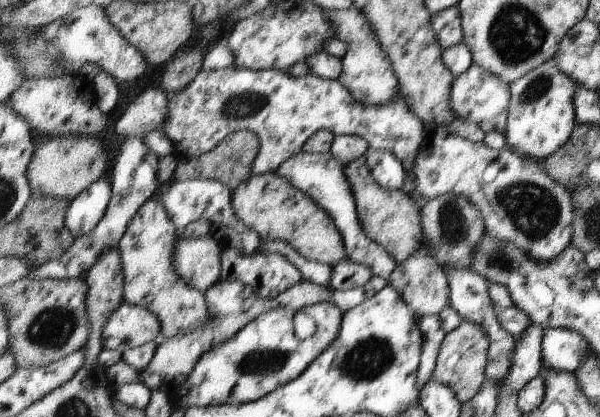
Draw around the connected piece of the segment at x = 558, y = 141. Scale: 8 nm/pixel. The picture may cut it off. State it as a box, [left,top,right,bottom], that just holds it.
[504,58,577,162]

